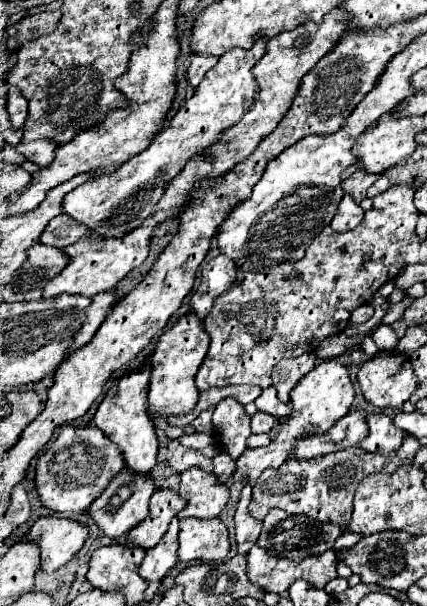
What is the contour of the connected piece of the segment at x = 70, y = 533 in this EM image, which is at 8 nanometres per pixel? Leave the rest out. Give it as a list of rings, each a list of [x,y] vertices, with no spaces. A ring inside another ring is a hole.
[[[57,516],[39,518],[29,532],[29,540],[41,548],[41,570],[47,574],[65,566],[83,548],[87,536],[89,528],[83,522]]]

